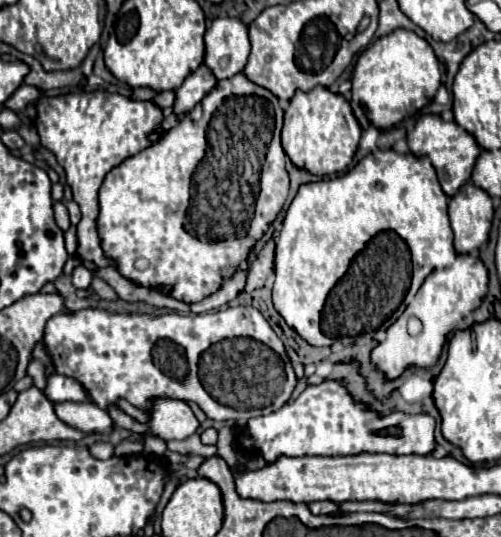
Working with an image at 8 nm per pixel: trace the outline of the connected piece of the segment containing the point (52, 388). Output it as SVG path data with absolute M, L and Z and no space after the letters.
M54 373L54 375L48 377L46 383L48 383L46 385L46 397L50 401L54 401L54 403L60 403L60 401L76 401L76 403L80 403L80 401L88 399L86 389L78 381L70 379L70 377Z

